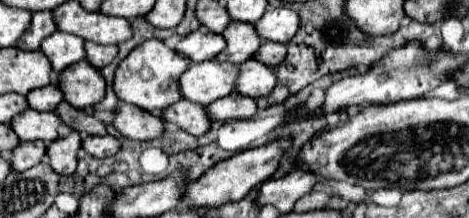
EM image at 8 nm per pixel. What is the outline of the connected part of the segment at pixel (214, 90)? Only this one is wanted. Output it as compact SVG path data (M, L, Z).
M206 60L198 64L190 64L180 74L180 94L184 100L192 100L194 104L208 106L212 100L228 96L234 90L234 82L238 76L238 66L232 62Z

